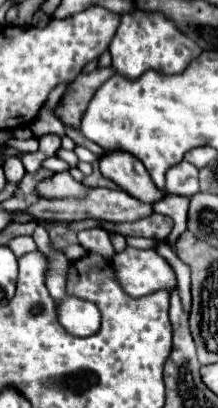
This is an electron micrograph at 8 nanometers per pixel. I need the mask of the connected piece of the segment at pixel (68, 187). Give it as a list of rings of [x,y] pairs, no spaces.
[[[58,172],[52,178],[48,178],[42,186],[38,186],[38,192],[44,198],[66,198],[66,196],[82,196],[86,194],[86,188],[76,182],[70,172]]]

